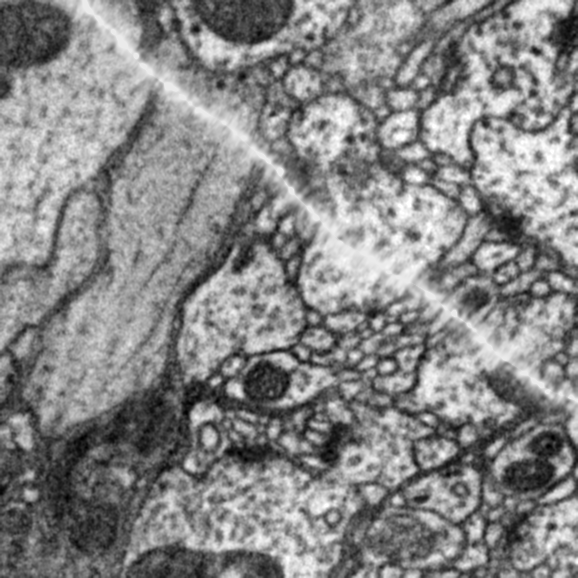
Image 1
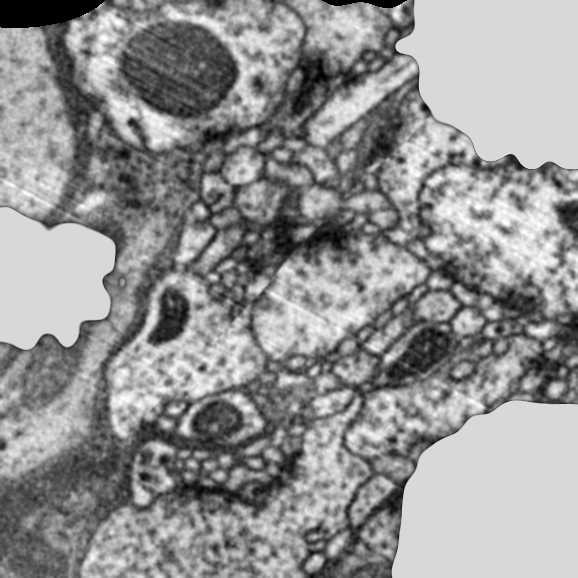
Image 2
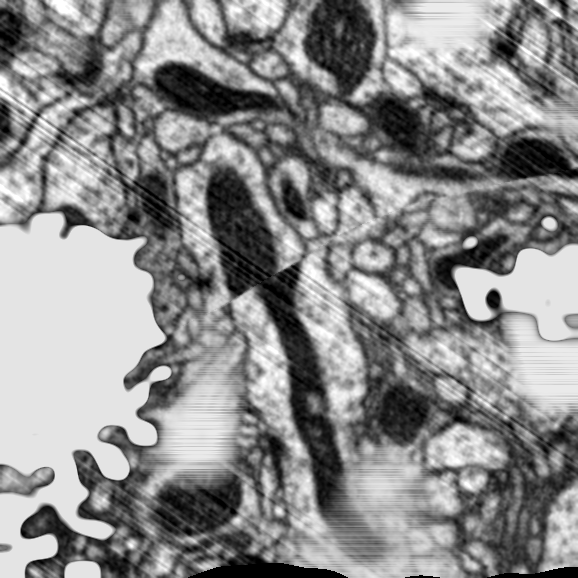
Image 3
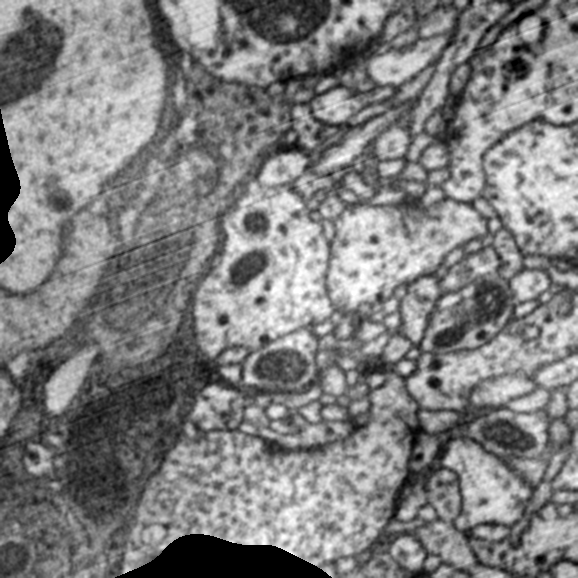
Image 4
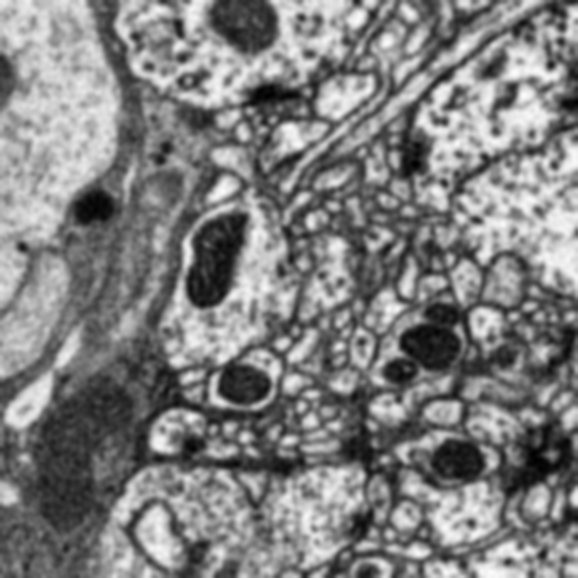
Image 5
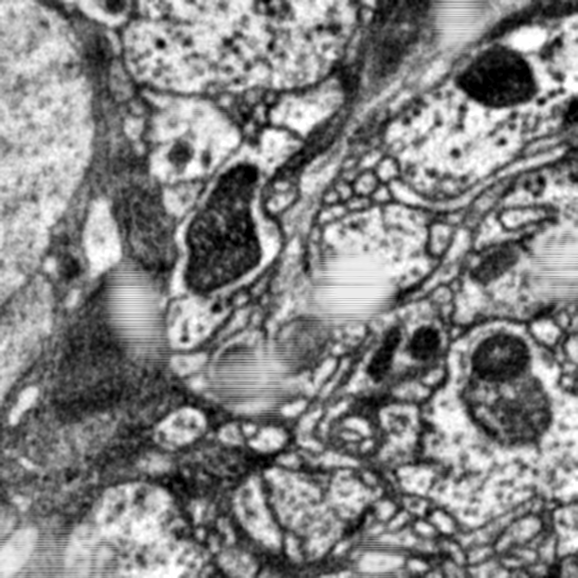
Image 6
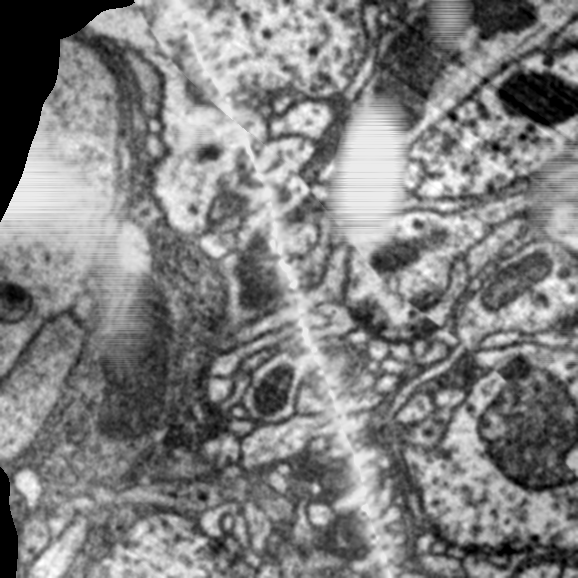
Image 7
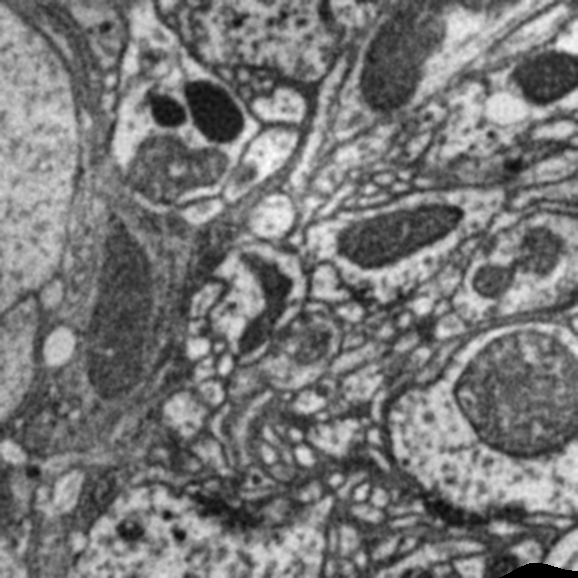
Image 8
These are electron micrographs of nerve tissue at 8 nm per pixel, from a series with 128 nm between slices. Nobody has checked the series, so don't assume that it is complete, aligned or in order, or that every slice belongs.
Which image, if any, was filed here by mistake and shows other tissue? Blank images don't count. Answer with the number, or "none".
3

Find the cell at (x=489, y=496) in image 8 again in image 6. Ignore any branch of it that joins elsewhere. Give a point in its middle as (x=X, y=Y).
(x=500, y=430)

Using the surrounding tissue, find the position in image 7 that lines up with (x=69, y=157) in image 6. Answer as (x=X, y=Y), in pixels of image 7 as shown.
(x=113, y=186)

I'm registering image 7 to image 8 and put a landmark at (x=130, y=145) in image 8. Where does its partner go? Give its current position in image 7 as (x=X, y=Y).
(x=156, y=180)

